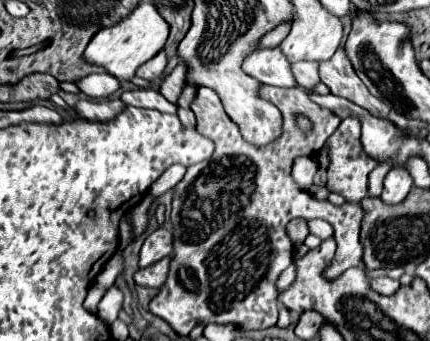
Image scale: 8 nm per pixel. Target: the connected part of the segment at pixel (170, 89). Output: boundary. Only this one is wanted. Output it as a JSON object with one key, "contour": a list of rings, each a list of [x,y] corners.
{"contour":[[[179,62],[175,66],[175,70],[163,80],[161,84],[161,94],[169,100],[169,102],[177,102],[177,96],[181,92],[181,84],[185,84],[185,76],[187,76],[187,66],[183,62]]]}

